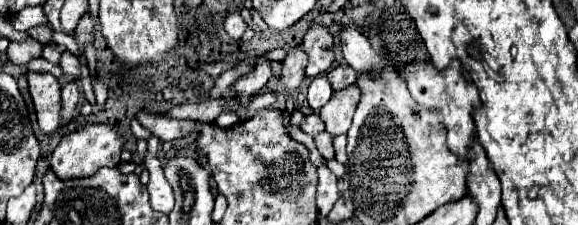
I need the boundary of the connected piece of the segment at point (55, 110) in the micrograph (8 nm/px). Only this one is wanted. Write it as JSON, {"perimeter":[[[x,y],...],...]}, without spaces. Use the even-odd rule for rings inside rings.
{"perimeter":[[[28,73],[28,87],[36,107],[36,117],[42,133],[54,135],[62,129],[62,99],[60,83],[52,73]]]}

